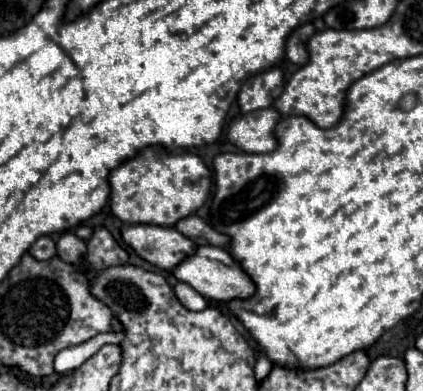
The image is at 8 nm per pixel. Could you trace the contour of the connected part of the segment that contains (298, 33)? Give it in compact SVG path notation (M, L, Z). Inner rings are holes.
M307 24L307 26L295 28L295 30L291 32L291 36L287 38L285 54L287 54L287 58L289 58L293 64L303 66L303 64L307 62L307 48L305 48L305 44L307 44L307 40L309 40L309 36L311 36L313 32L315 32L315 28L313 28L311 24Z

